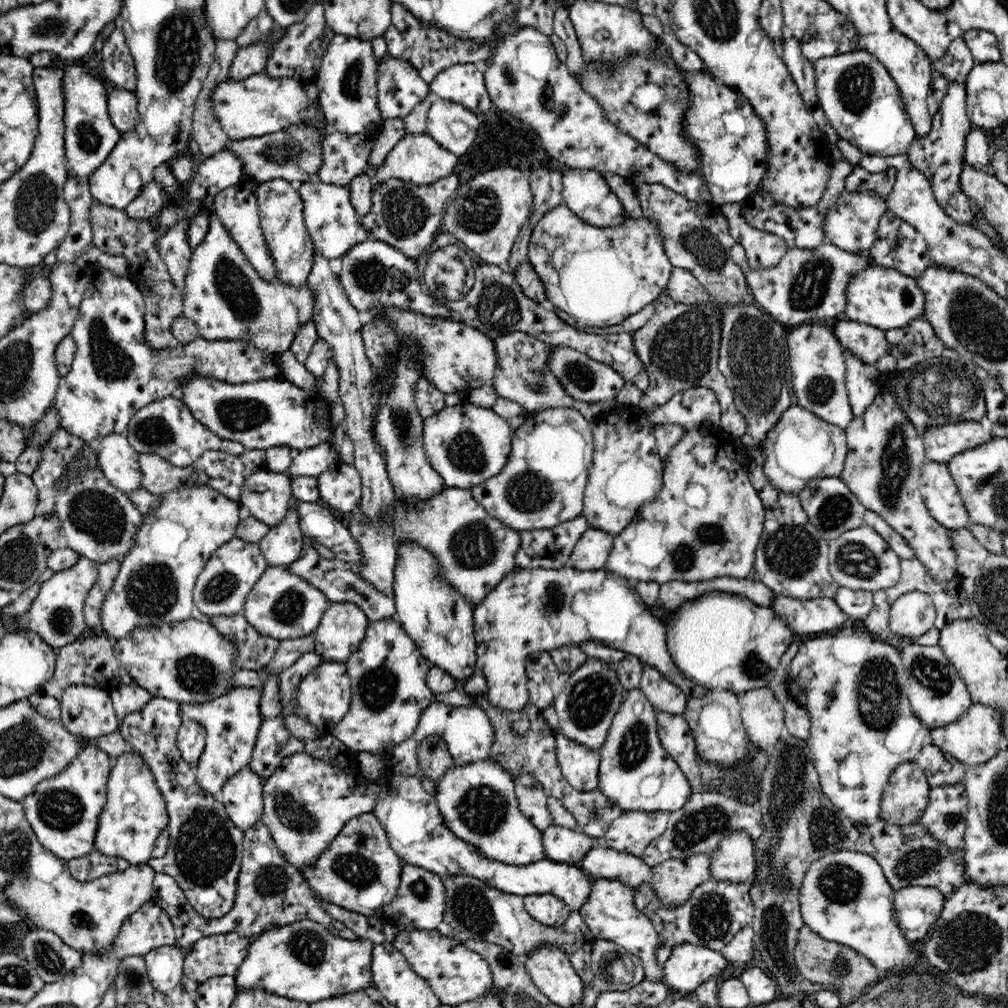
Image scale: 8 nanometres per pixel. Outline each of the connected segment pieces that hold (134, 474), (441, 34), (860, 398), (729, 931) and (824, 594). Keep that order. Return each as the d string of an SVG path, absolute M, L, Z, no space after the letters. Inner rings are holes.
M107 434L95 446L98 465L110 485L128 496L142 487L139 452L129 443L126 434Z
M393 3L391 6L391 25L383 34L386 41L388 55L411 64L418 70L418 75L430 84L434 77L443 70L458 63L475 63L480 65L484 60L490 58L490 47L478 45L474 41L458 39L448 34L444 29L426 25L412 13L406 11L400 3Z
M844 351L844 358L847 366L845 383L852 407L852 418L861 417L878 394L878 386L873 382L880 372L874 365L854 358L848 351Z
M710 878L696 886L684 904L670 908L659 900L655 890L647 882L642 882L635 888L635 905L654 923L658 933L657 948L654 952L656 963L662 967L673 947L683 943L702 946L715 952L722 951L742 928L753 921L754 905L750 901L748 888L748 882Z
M756 450L746 468L746 477L750 479L750 485L758 491L758 496L762 499L762 505L764 505L763 532L755 552L754 561L755 574L757 574L758 580L770 587L775 594L783 594L790 598L802 600L833 599L839 584L832 578L828 568L829 541L819 535L808 515L802 511L801 502L798 501L799 495L782 493L766 479L763 470L764 459L762 458L764 458L764 455Z

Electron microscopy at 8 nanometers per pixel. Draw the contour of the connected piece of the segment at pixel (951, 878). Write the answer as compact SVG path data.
M876 818L861 831L853 850L862 851L878 861L894 892L911 886L934 887L942 891L945 898L950 898L964 882L962 848L950 851L946 845L938 843L938 839L932 837L924 825L918 823L896 826Z

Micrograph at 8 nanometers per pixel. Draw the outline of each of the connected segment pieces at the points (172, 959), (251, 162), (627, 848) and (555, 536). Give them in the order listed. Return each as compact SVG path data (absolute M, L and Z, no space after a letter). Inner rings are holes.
M160 946L143 957L154 991L166 995L180 984L184 974L185 951L178 946Z
M292 125L284 130L260 137L230 140L224 149L232 151L242 163L243 178L263 183L274 179L284 179L291 183L302 182L316 175L320 166L320 140L323 136L312 125Z
M624 811L620 817L611 822L610 828L600 839L601 844L606 848L613 848L618 852L630 854L635 857L641 857L650 842L664 834L668 820L668 812Z
M583 513L578 514L576 518L562 522L554 528L544 528L536 530L525 530L519 531L521 536L521 543L519 549L516 551L515 563L518 569L533 569L533 568L543 568L546 570L560 570L560 568L566 566L570 567L570 554L574 550L574 546L578 542L578 539L582 536L583 532L589 529L588 519L583 515Z

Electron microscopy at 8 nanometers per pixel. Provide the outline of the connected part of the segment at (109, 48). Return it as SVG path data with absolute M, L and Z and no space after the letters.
M117 25L97 54L100 67L97 74L107 84L121 86L126 90L136 88L136 67L124 38L124 31Z

